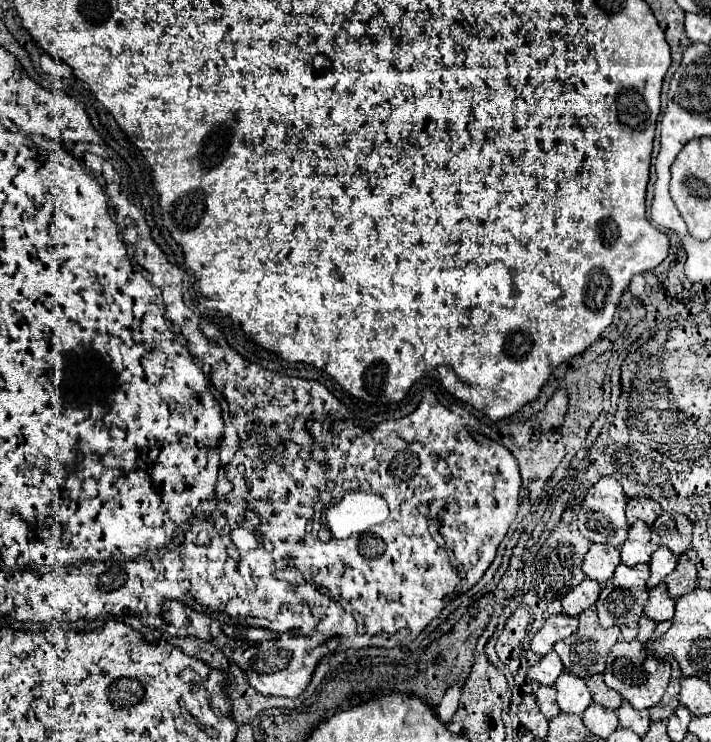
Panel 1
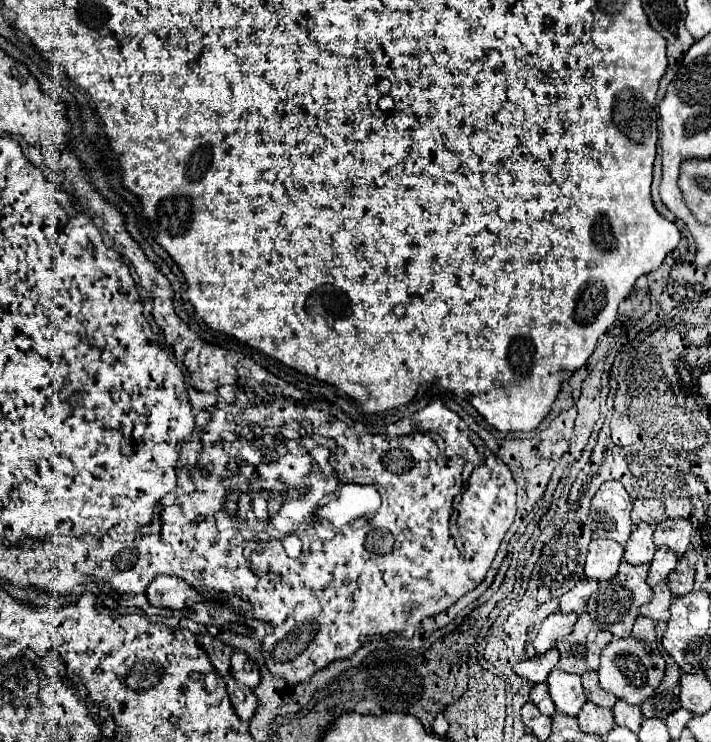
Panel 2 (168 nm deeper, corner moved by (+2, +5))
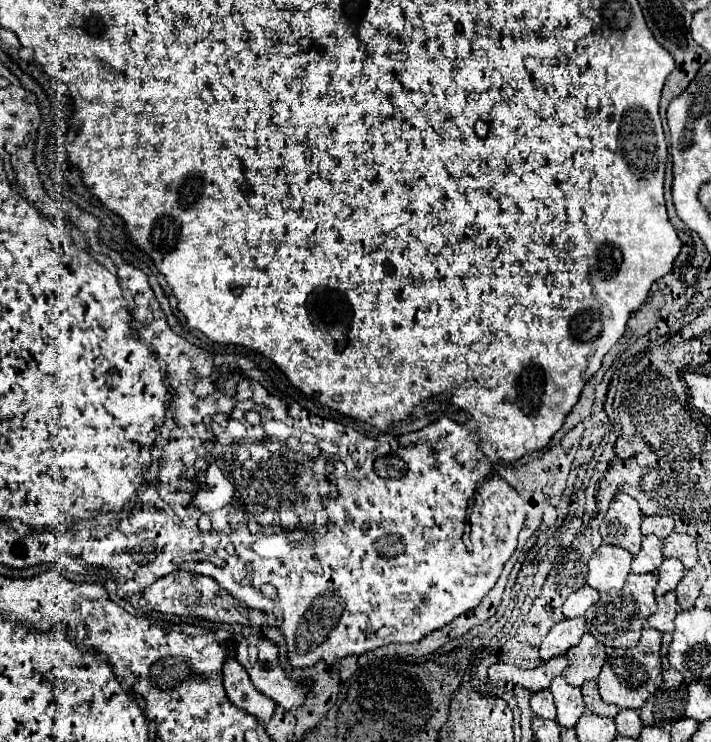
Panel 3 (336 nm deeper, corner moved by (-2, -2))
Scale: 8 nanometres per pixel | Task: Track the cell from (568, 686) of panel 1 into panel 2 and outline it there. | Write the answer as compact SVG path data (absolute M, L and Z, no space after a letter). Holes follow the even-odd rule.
M554 669L548 677L550 697L558 711L568 715L578 715L582 705L586 703L586 695L582 691L582 681L574 673L566 673L562 669Z

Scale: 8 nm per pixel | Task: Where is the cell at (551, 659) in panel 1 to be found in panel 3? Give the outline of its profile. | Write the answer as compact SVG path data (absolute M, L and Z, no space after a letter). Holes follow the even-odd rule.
M556 656L550 662L542 662L540 666L532 668L532 670L522 670L522 674L518 678L518 684L522 684L530 692L546 690L550 686L552 678L560 676L566 668L568 668L566 656Z

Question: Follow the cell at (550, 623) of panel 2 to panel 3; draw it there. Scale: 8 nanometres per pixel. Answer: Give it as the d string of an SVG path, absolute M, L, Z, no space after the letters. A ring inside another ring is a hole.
M572 618L572 620L558 622L540 646L542 660L550 660L554 656L566 654L572 646L576 646L580 642L584 632L586 632L586 620L584 618Z

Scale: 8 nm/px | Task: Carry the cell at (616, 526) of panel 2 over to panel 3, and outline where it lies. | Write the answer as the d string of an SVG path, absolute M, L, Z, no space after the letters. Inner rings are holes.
M618 494L608 508L608 514L600 526L600 534L606 544L614 544L630 554L638 554L642 542L640 524L642 512L638 502L628 494Z

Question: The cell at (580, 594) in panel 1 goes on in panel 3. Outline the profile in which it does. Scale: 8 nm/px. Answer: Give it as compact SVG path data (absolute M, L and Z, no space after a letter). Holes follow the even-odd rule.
M590 586L574 590L568 600L564 602L564 618L578 618L582 616L594 602L598 602L598 592Z

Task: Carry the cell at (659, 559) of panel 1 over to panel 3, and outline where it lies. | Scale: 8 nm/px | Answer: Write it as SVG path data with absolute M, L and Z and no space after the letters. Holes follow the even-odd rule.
M666 558L664 564L658 570L658 586L656 586L656 596L664 596L666 592L672 592L678 582L684 576L684 564L674 558Z

